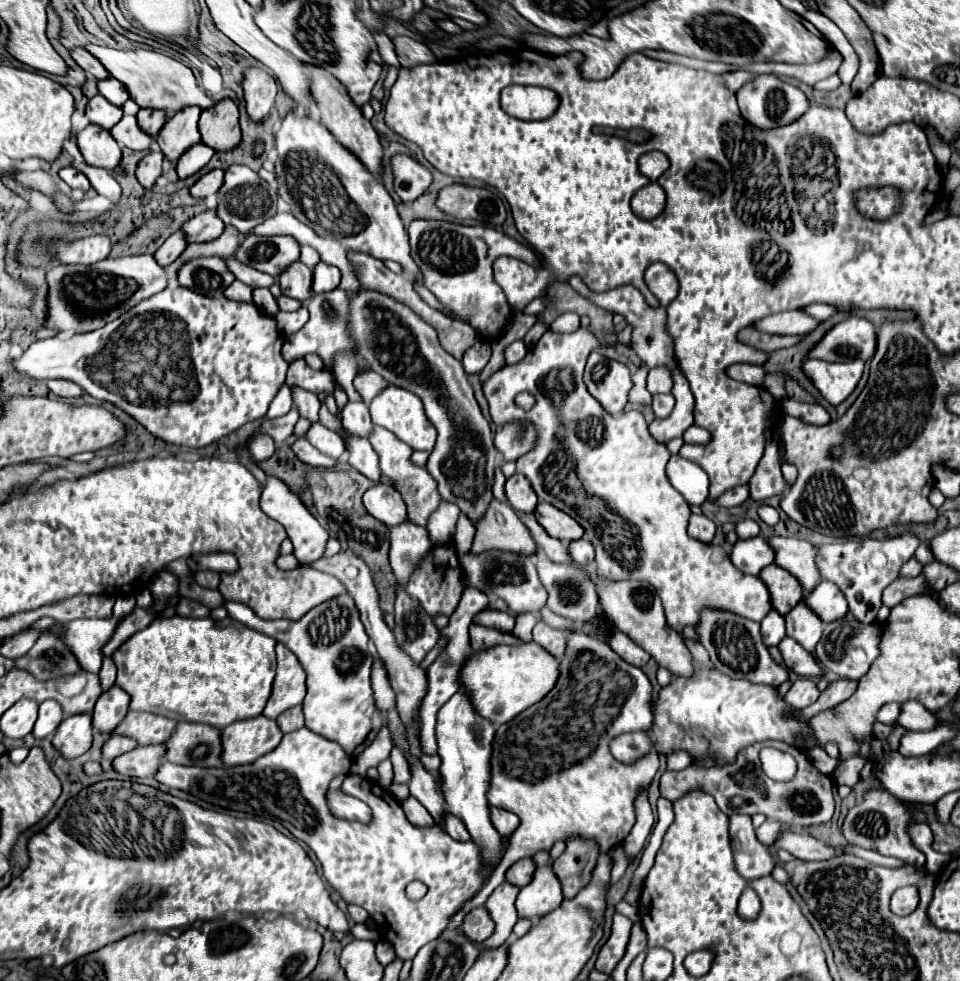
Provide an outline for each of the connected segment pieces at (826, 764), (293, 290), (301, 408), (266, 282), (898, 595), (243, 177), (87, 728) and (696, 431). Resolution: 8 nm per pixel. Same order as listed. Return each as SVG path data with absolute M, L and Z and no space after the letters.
M819 746L808 749L807 755L811 759L814 767L824 775L831 774L838 765L838 760L829 757L824 748Z
M301 261L289 265L281 273L281 293L291 299L307 301L313 295L311 283L313 283L313 271L307 265L303 265Z
M291 387L291 397L293 397L293 405L299 411L299 415L307 417L311 423L315 423L319 417L319 399L315 393L305 391L301 387Z
M231 255L231 257L225 257L223 261L227 263L227 269L229 269L239 281L243 281L243 283L249 285L249 287L269 287L269 285L275 281L271 275L259 273L259 271L255 271L253 267L247 267L247 265L239 263L233 255Z
M923 575L917 577L899 577L895 579L885 591L883 591L883 605L887 607L895 607L899 605L905 597L911 595L921 595L927 591L927 581L923 579Z
M231 165L225 169L225 177L223 177L223 187L217 191L217 213L219 219L225 225L231 225L235 229L249 231L255 225L259 225L263 219L275 215L277 207L269 195L269 185L249 167L245 165Z
M79 713L61 721L53 737L53 747L63 755L63 759L75 759L91 747L91 741L93 741L91 715Z
M691 425L691 427L683 433L683 441L685 441L685 443L699 443L699 445L703 445L703 443L709 443L709 439L711 439L711 435L709 435L705 429L697 427L697 425Z

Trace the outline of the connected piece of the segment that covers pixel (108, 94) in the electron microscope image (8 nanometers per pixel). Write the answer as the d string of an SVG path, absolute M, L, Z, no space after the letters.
M113 77L103 79L103 81L97 81L97 89L99 89L99 93L101 93L109 103L113 103L113 105L117 105L117 107L121 107L121 105L129 99L127 89L123 87L123 83L119 83L119 81L113 79Z

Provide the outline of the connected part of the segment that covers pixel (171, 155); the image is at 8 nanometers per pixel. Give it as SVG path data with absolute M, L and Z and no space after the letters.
M187 107L185 111L177 111L159 131L157 143L169 161L177 161L191 145L201 141L197 127L199 113L199 107Z

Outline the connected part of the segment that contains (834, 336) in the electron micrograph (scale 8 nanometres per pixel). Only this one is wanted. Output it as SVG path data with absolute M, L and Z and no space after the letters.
M851 317L835 325L821 343L809 353L809 359L847 363L853 359L869 361L877 349L877 329L871 321Z

